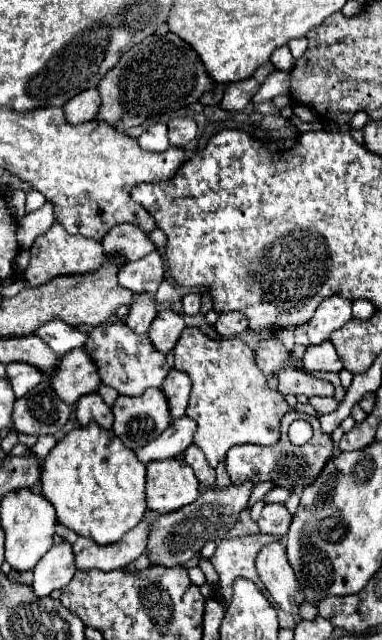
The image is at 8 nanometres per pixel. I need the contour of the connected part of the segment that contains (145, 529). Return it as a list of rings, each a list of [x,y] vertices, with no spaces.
[[[149,511],[145,515],[145,521],[137,525],[137,529],[129,531],[121,541],[113,545],[97,545],[93,539],[79,537],[73,543],[75,563],[77,569],[101,569],[101,571],[113,571],[123,569],[129,563],[133,563],[145,549],[149,541],[149,523],[155,521],[155,515]]]

